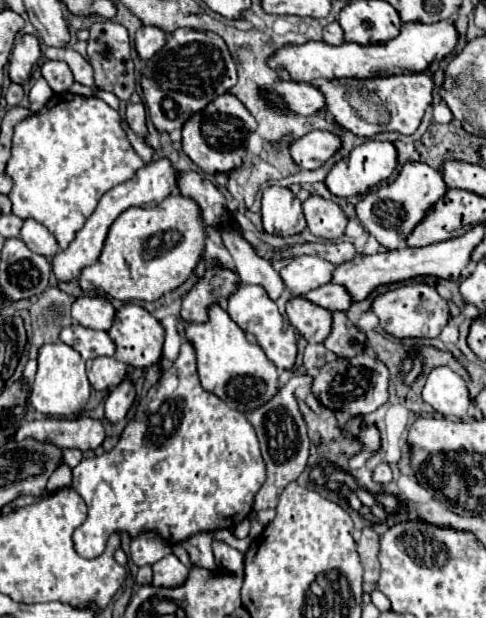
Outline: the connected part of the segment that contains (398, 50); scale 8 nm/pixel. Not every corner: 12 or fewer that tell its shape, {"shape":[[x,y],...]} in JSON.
{"shape":[[453,22],[403,24],[359,46],[285,46],[293,80],[425,72],[459,42]]}

